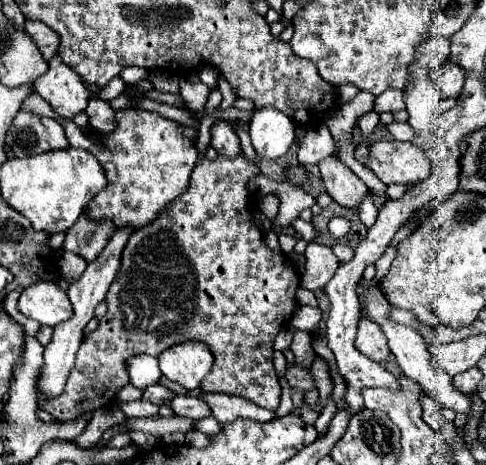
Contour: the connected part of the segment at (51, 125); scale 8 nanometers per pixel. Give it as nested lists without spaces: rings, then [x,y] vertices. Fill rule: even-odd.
[[[19,111],[7,131],[5,145],[15,157],[29,157],[51,149],[67,149],[69,143],[63,127],[55,119]]]

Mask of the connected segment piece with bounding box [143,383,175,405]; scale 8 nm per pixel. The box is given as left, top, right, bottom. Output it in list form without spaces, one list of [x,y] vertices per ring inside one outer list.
[[[149,385],[145,391],[143,391],[143,399],[147,397],[147,401],[151,401],[151,403],[155,403],[155,405],[161,405],[165,399],[171,399],[171,397],[175,397],[169,389],[165,389],[163,385]]]

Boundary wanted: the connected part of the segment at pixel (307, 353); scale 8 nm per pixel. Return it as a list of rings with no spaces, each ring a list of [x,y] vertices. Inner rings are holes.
[[[296,330],[291,343],[291,351],[295,355],[295,359],[303,365],[311,365],[315,359],[315,351],[312,347],[312,337],[306,331]]]

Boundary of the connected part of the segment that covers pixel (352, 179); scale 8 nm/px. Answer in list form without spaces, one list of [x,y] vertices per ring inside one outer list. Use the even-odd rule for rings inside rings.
[[[335,153],[319,161],[319,171],[325,189],[333,197],[333,201],[357,209],[357,203],[367,193],[367,185],[359,181],[359,177],[351,173],[351,169]]]

